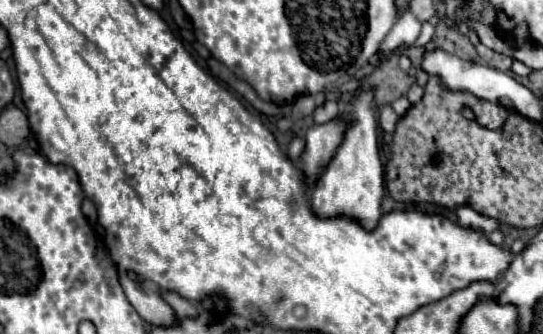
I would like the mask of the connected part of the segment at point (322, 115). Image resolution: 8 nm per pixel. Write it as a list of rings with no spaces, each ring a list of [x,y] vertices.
[[[326,101],[326,103],[322,103],[320,107],[314,109],[314,113],[312,113],[314,123],[328,123],[328,121],[332,121],[332,119],[338,115],[338,111],[340,111],[338,103]]]

